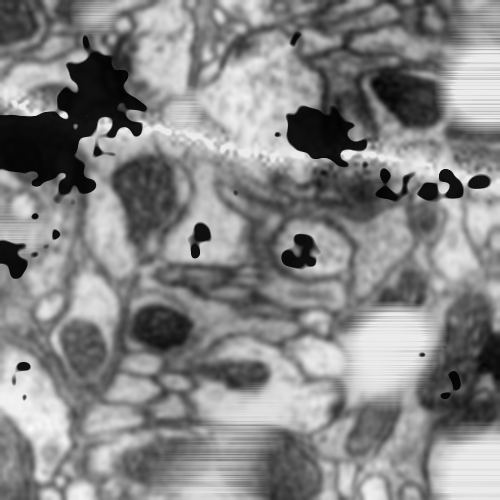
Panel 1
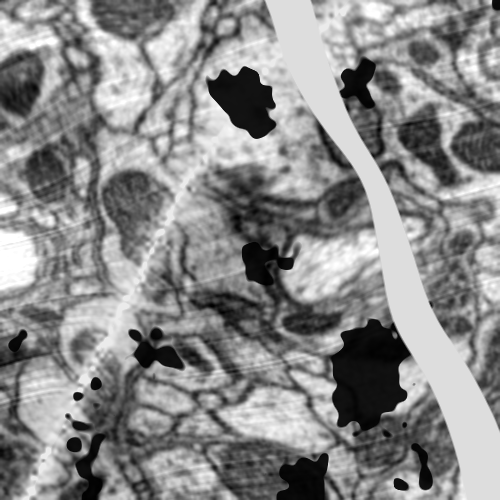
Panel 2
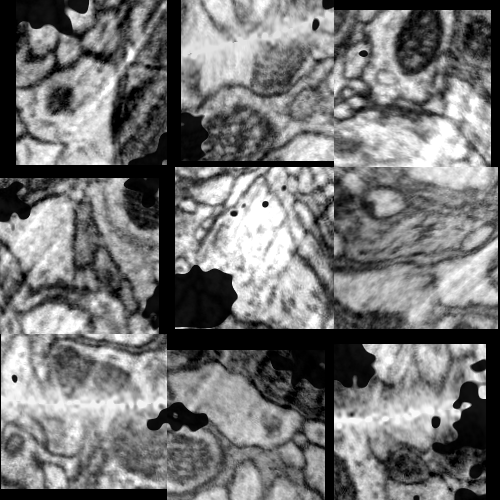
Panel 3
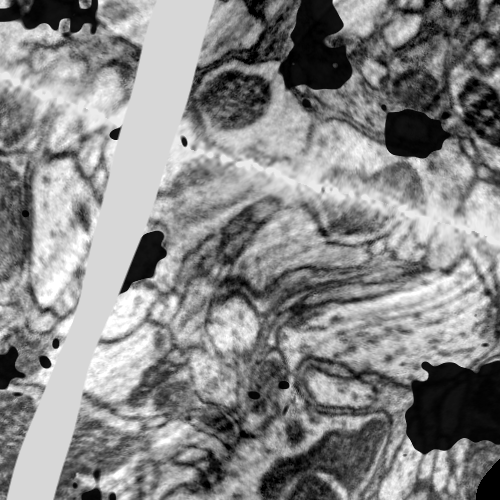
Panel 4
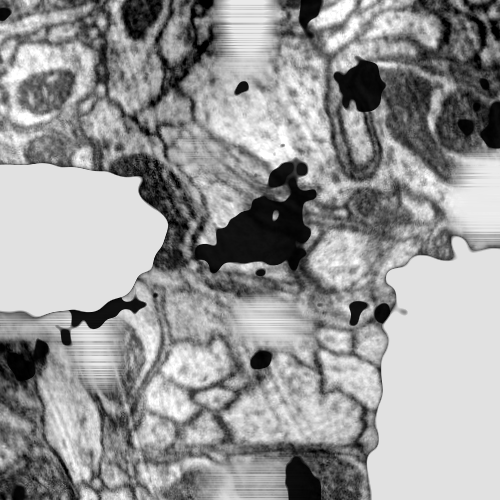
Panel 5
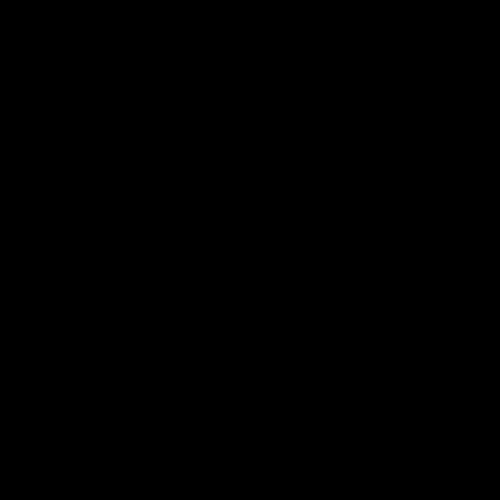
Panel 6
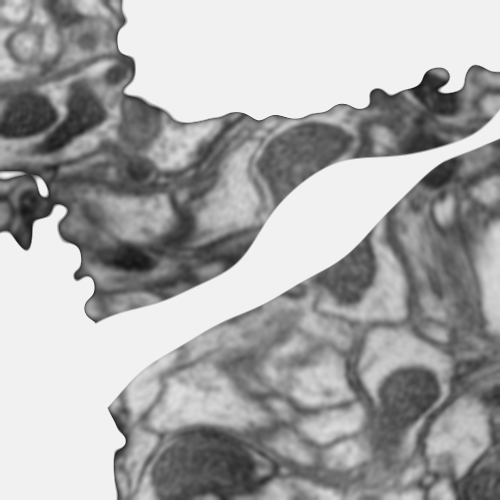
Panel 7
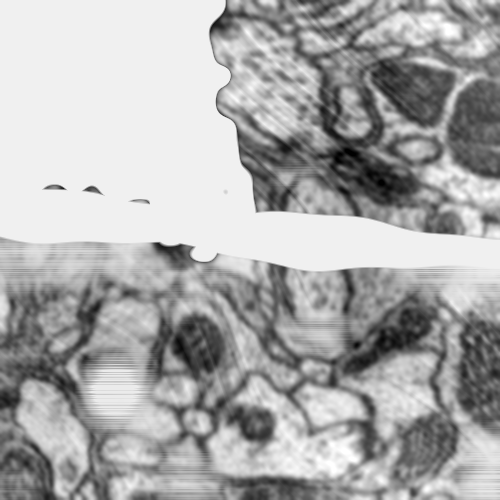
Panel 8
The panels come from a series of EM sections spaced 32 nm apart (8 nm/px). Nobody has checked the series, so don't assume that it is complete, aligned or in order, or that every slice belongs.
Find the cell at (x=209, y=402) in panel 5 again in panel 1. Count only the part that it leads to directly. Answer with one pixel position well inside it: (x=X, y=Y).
(x=171, y=382)

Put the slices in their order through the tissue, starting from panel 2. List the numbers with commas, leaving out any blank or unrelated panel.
2, 7, 5, 4, 3, 8, 1

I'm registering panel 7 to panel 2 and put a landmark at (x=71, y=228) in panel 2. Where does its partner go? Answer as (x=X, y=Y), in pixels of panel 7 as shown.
(x=420, y=230)

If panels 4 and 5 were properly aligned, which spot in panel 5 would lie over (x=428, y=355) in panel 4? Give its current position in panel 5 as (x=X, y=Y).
(x=285, y=79)

